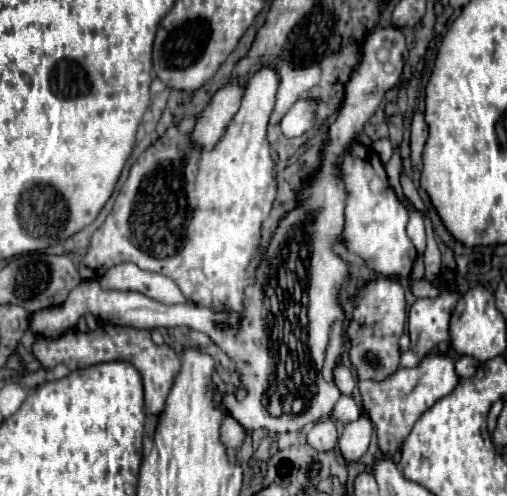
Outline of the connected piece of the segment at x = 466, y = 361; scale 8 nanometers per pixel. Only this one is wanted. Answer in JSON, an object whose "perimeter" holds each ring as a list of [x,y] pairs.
{"perimeter":[[[461,356],[455,362],[455,372],[459,378],[471,378],[477,370],[477,362],[471,360],[471,356]]]}

